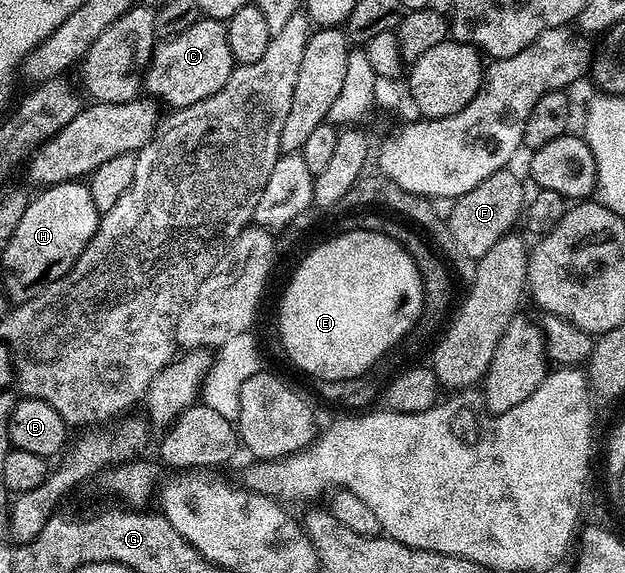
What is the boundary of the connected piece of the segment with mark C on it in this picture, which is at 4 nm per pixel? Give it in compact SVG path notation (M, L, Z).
M202 17L191 29L183 29L183 33L160 40L154 46L153 56L143 72L143 91L150 100L161 105L166 103L169 109L195 105L195 101L203 101L223 89L234 66L225 23Z

